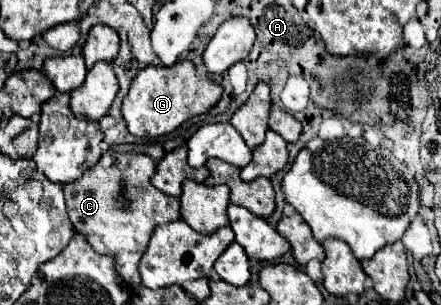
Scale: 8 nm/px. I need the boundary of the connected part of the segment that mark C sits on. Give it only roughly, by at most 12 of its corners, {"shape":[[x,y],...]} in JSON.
{"shape":[[105,151],[63,185],[69,219],[117,275],[139,259],[179,199],[149,179],[155,161]]}

